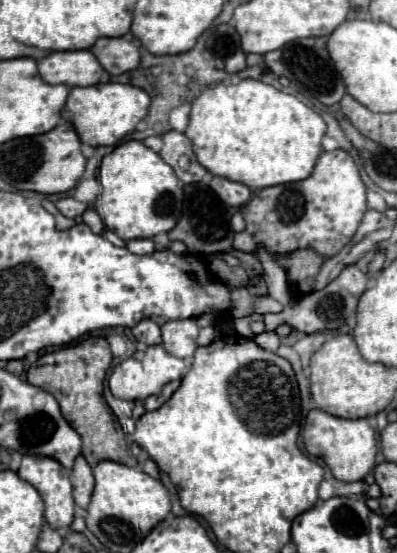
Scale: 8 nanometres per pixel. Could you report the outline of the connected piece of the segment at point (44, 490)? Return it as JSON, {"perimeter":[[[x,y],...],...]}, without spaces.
{"perimeter":[[[24,456],[18,476],[30,482],[44,500],[44,518],[58,530],[68,528],[74,520],[74,498],[68,472],[54,458]]]}

